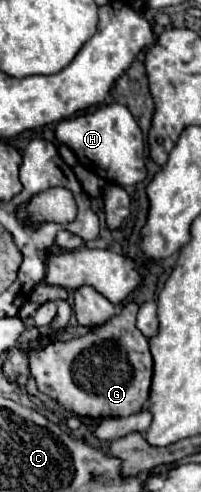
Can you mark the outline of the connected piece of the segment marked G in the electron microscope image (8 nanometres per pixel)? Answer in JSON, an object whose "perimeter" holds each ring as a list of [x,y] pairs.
{"perimeter":[[[127,302],[121,314],[91,334],[69,342],[53,342],[39,352],[31,352],[29,368],[37,388],[79,416],[107,418],[139,412],[149,400],[153,358],[149,340],[135,326],[137,310],[139,306],[135,302]]]}

